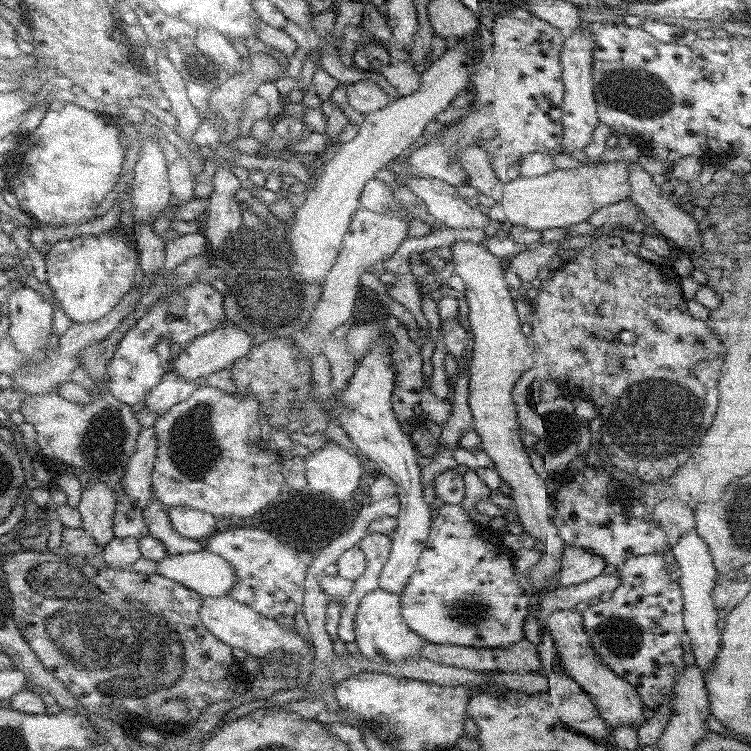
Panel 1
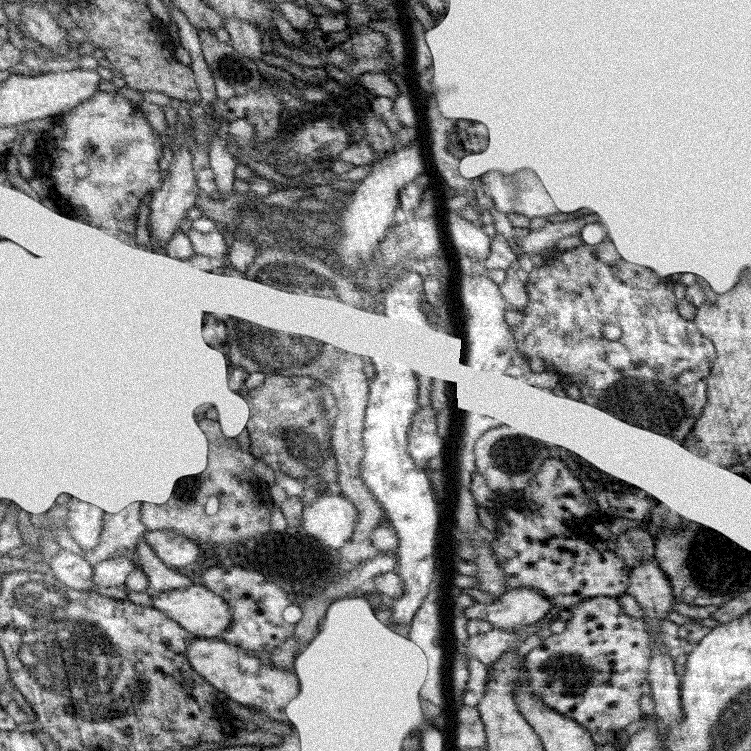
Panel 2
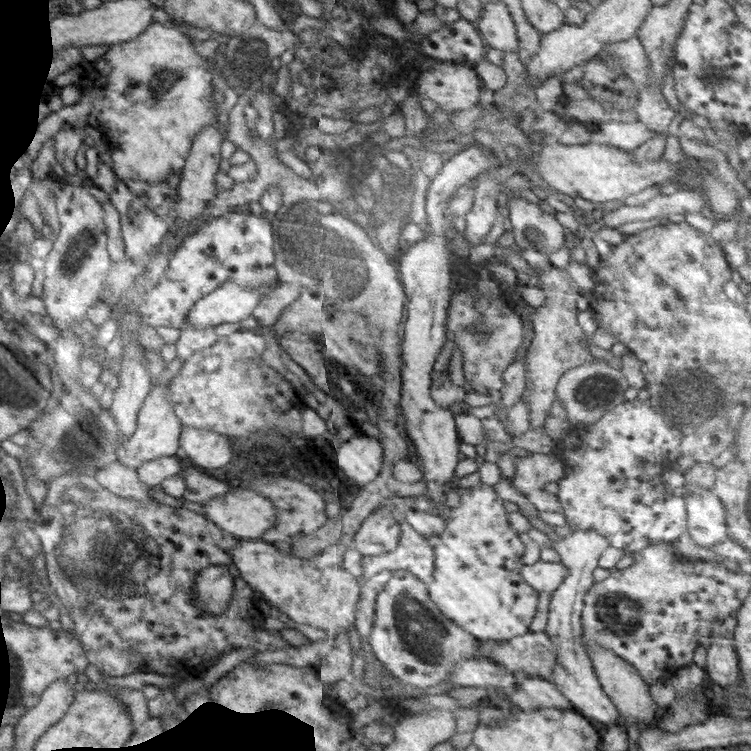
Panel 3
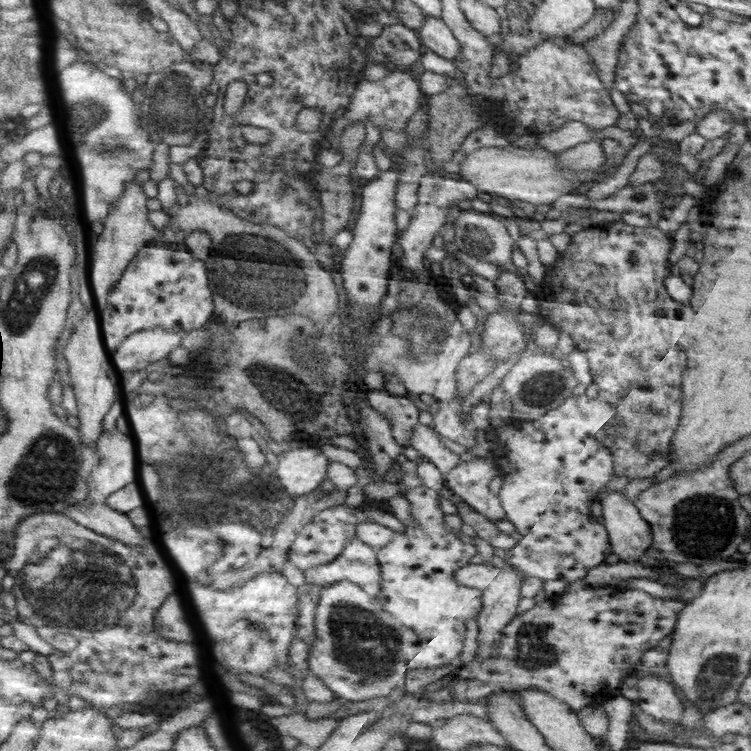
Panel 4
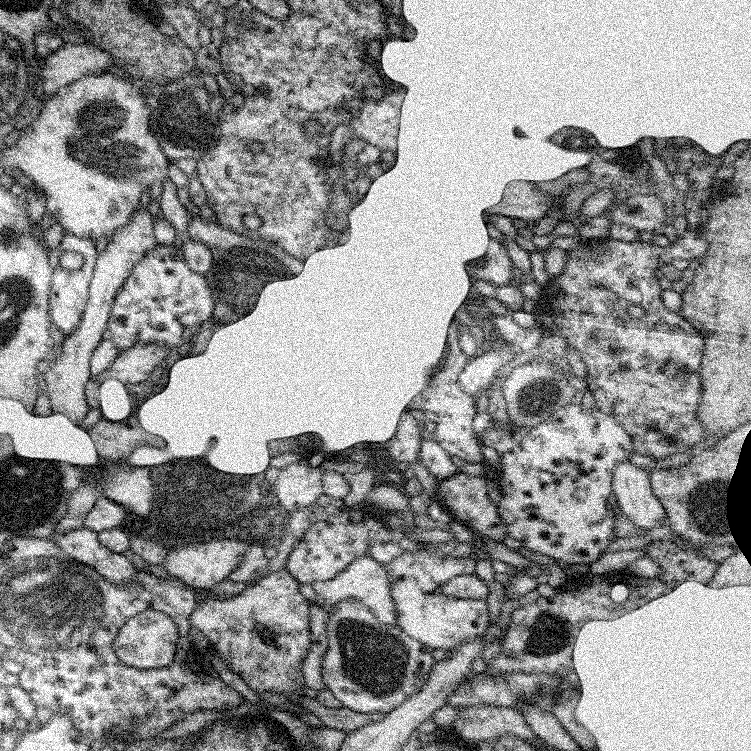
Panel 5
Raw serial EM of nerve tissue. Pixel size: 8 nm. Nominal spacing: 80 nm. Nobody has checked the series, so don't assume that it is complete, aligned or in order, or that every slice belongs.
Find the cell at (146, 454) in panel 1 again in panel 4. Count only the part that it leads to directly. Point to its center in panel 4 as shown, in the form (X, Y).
(119, 457)

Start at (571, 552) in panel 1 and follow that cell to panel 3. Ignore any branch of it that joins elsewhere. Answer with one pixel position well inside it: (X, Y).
(579, 552)

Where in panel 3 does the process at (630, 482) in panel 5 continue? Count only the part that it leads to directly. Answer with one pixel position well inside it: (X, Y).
(704, 515)

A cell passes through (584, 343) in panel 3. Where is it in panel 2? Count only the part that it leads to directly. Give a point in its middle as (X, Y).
(485, 344)

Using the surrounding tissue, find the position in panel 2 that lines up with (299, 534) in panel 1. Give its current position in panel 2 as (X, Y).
(291, 578)

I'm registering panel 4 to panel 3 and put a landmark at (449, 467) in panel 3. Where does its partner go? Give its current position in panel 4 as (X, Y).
(390, 471)

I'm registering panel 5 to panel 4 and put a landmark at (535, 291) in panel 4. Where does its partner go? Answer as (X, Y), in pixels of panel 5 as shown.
(528, 304)

